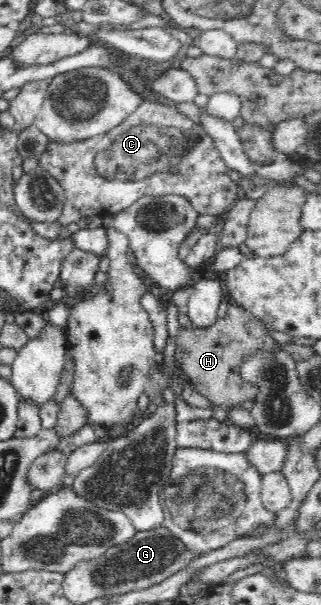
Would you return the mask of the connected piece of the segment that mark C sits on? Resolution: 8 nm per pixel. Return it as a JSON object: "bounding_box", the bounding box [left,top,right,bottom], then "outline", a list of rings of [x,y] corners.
{"bounding_box":[38,100,238,227],"outline":[[[143,100],[124,123],[105,135],[69,144],[49,143],[38,163],[64,190],[65,203],[62,214],[57,219],[63,227],[90,215],[102,218],[119,213],[144,196],[181,195],[193,205],[199,215],[215,216],[224,215],[238,201],[237,183],[227,175],[228,168],[213,139],[205,133],[203,127],[191,121],[183,112],[159,101]]]}

